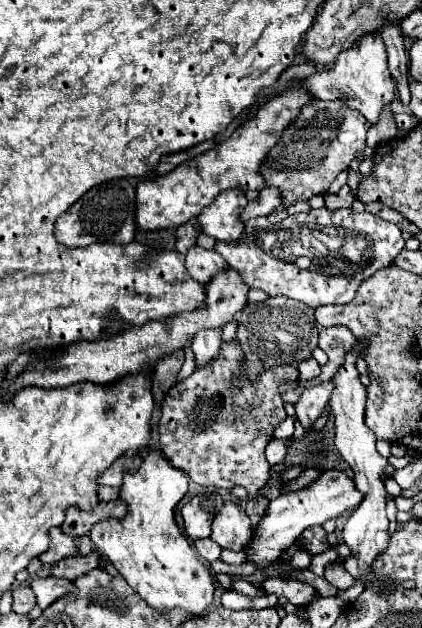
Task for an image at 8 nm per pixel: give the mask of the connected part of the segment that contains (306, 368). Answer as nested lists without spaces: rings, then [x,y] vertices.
[[[309,358],[309,360],[303,360],[299,366],[299,380],[313,380],[321,374],[321,366],[317,364],[315,358]]]

